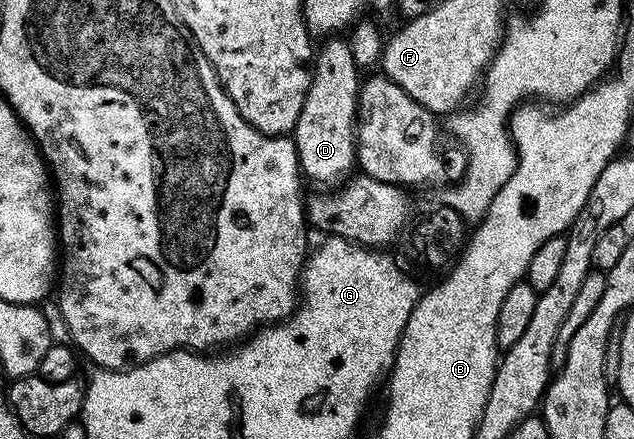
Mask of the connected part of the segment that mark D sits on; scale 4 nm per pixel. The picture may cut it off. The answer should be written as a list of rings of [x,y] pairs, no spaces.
[[[327,39],[320,45],[323,46],[320,49],[318,46],[313,57],[311,86],[295,124],[293,140],[295,150],[299,153],[299,167],[304,178],[312,177],[315,181],[339,183],[352,172],[350,169],[354,170],[357,165],[355,126],[361,70],[354,62],[353,51],[346,40]]]

